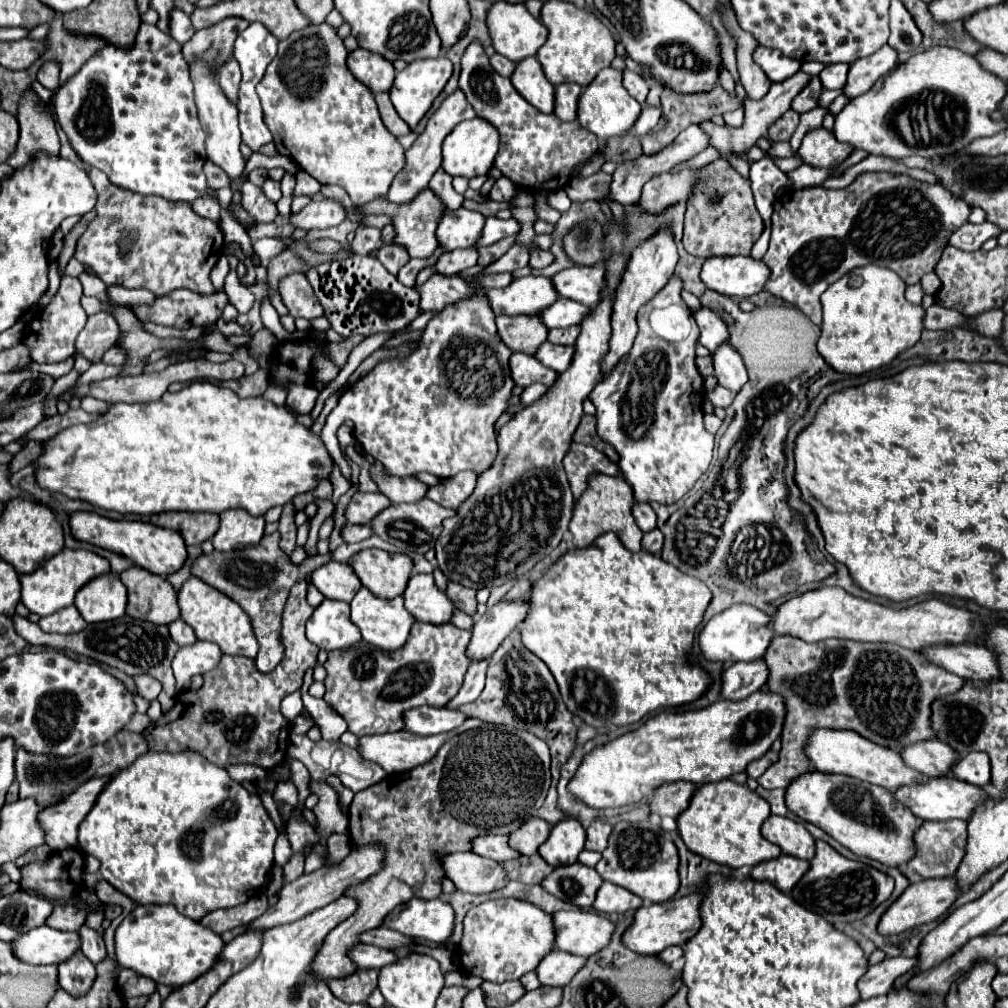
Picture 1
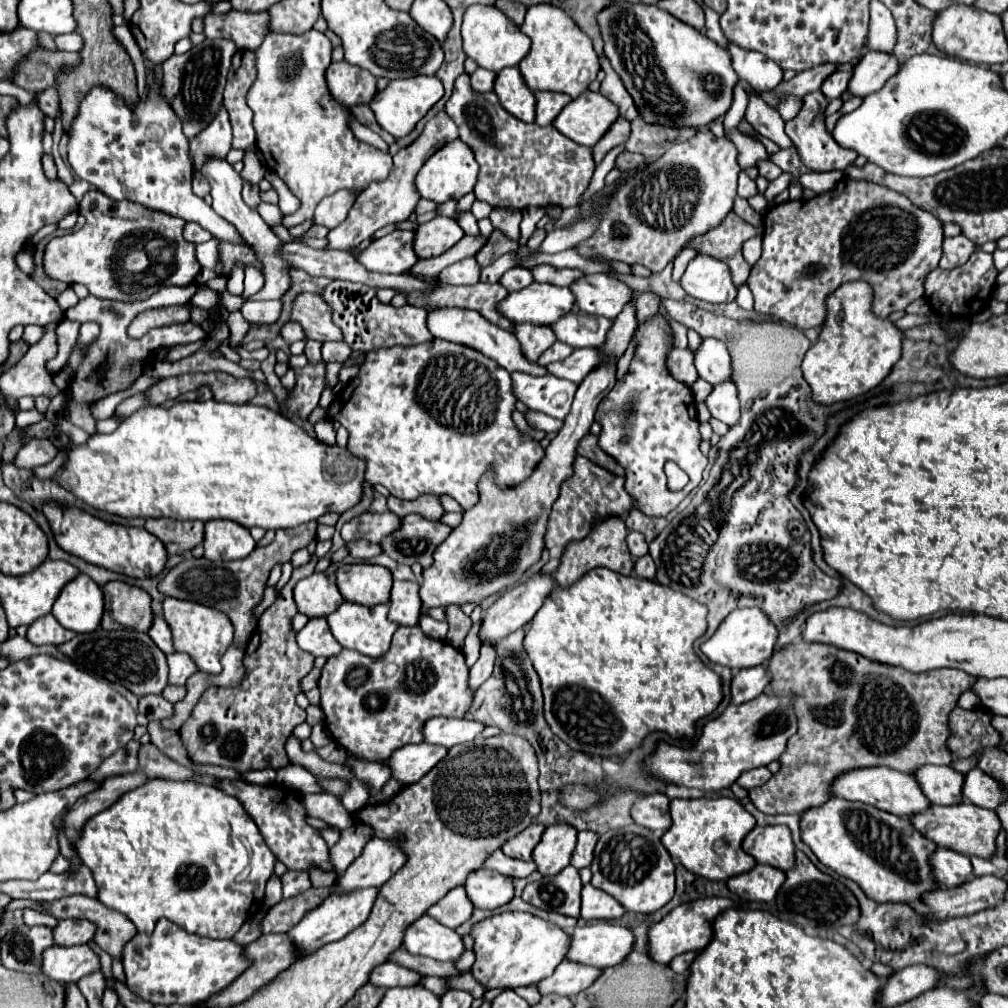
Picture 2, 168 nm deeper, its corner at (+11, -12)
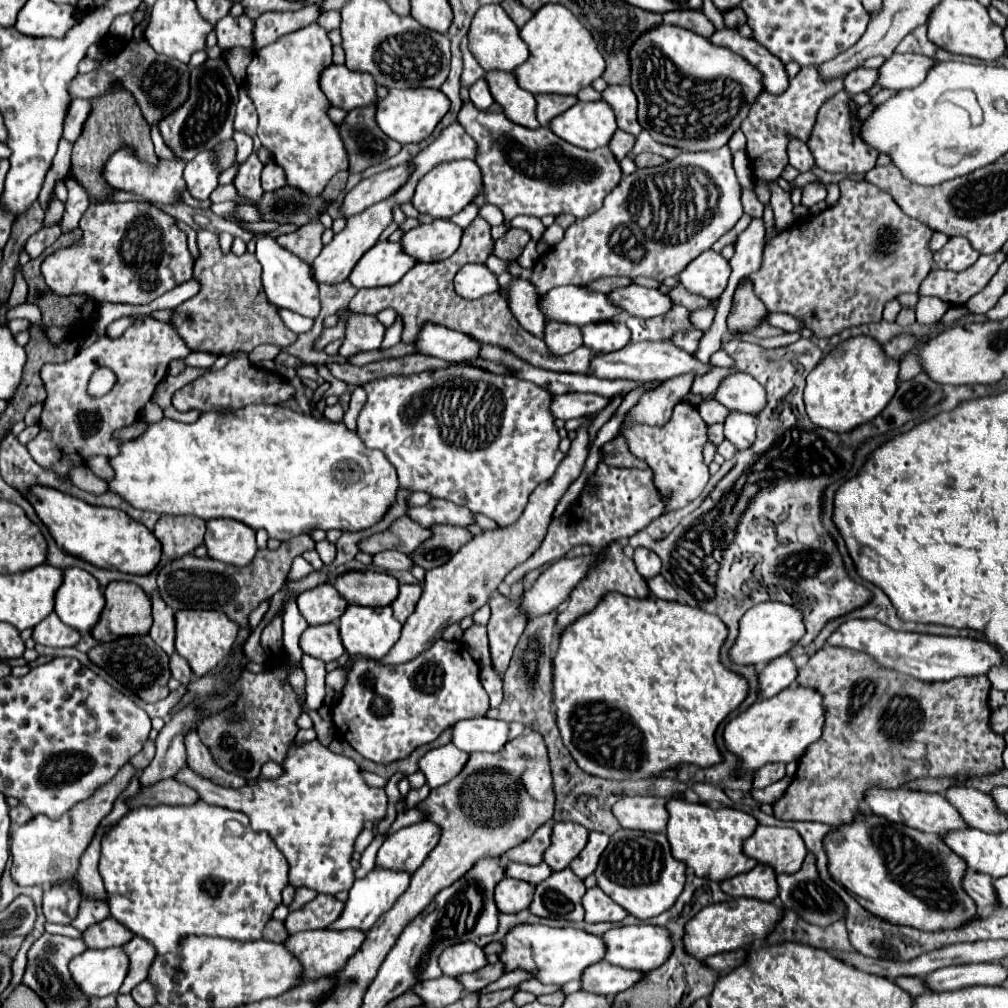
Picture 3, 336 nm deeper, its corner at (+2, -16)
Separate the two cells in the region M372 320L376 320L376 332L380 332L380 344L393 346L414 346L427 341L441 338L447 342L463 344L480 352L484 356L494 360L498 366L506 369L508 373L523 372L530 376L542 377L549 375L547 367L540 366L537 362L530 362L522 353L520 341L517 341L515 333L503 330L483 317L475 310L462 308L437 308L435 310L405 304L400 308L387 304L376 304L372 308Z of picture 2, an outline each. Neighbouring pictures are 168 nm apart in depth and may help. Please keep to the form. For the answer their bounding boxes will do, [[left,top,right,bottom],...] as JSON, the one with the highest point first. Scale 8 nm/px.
[[372,303,434,348],[427,308,549,377]]

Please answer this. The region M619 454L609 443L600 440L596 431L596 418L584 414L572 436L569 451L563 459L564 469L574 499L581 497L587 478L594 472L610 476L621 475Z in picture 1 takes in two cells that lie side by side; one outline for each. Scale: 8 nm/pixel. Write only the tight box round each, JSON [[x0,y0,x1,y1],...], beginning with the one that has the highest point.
[[572,414,619,463],[563,441,621,499]]

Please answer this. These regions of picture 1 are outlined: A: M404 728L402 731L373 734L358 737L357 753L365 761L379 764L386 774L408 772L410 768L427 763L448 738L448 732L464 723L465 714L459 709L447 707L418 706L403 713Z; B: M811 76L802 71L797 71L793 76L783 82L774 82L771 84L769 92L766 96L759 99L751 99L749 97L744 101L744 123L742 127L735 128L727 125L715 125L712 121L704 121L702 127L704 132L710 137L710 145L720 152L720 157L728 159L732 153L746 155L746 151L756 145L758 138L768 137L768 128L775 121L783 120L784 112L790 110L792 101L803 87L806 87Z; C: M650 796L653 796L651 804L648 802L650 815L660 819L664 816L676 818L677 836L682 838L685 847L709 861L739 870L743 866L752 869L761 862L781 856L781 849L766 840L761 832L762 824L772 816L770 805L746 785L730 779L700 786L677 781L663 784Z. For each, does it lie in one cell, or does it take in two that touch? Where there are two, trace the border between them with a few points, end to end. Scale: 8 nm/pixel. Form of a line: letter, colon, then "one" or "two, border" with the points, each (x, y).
A: two, border (402, 731), (406, 730), (419, 735), (447, 733)
B: one
C: two, border (698, 785), (690, 798), (688, 806), (676, 818)

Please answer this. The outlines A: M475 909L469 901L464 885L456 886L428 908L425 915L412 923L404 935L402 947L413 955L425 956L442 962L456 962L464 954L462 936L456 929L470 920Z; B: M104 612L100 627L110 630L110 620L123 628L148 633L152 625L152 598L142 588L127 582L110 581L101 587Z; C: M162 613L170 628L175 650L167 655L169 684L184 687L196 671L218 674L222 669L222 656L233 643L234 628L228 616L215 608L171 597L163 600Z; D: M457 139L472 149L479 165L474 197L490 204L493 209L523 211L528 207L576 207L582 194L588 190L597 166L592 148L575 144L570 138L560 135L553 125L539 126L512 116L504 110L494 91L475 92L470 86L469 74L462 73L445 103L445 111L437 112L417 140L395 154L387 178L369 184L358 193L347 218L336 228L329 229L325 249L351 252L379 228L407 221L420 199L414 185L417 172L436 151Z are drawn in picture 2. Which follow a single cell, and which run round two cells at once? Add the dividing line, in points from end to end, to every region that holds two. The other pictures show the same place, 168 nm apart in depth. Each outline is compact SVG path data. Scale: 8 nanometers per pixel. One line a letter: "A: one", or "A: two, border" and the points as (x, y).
A: two, border (425, 915), (430, 915), (447, 927), (455, 929)
B: one
C: two, border (175, 651), (185, 653), (197, 670)
D: two, border (445, 111), (455, 124), (459, 138)

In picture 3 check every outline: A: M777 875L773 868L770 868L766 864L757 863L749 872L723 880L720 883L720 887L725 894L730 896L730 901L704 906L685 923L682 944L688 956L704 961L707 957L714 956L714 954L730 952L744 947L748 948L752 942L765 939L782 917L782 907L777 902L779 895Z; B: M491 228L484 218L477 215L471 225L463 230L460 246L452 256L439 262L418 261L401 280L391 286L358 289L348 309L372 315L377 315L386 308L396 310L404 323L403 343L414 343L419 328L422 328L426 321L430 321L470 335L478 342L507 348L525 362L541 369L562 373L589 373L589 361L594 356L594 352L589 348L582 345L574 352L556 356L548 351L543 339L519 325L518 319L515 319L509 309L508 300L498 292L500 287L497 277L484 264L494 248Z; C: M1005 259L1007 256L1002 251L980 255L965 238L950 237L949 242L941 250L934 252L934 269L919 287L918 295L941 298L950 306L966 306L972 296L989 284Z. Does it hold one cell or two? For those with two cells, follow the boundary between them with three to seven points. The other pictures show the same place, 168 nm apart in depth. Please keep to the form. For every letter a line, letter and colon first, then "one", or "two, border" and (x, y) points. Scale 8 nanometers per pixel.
A: two, border (731, 898), (743, 896), (762, 901), (776, 902)
B: two, border (483, 263), (465, 263), (453, 276), (454, 289), (462, 297), (469, 299), (497, 292)
C: two, border (979, 254), (969, 267), (960, 271), (956, 272), (934, 267)

